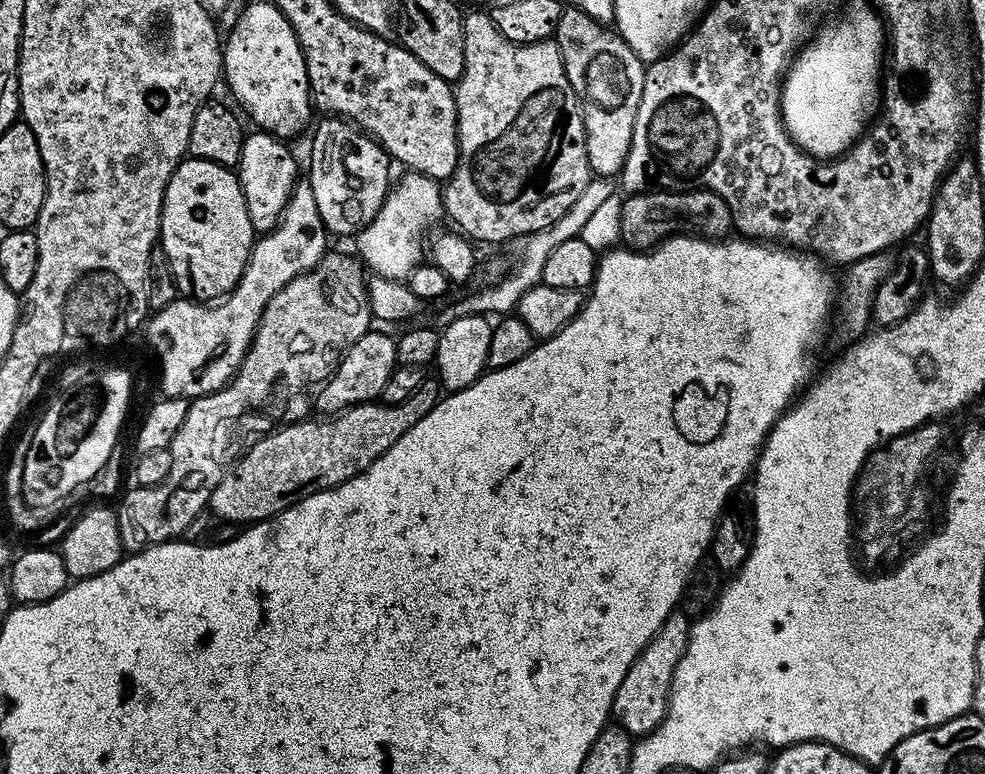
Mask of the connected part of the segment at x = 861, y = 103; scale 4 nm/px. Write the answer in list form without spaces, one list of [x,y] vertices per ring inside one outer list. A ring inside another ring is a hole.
[[[860,8],[849,18],[849,28],[817,31],[816,40],[815,36],[809,39],[797,51],[789,67],[780,89],[780,118],[794,143],[812,156],[835,158],[842,155],[864,135],[866,125],[873,119],[871,108],[875,109],[878,104],[878,93],[882,88],[882,61],[886,56],[886,24],[877,13],[876,16],[868,8]]]

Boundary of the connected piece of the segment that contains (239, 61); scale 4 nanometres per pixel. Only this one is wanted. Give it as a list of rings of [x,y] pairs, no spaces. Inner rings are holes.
[[[270,2],[252,4],[240,12],[232,33],[226,36],[222,44],[224,62],[222,76],[228,79],[228,88],[232,96],[240,100],[240,104],[252,115],[257,129],[271,132],[277,138],[296,136],[308,124],[308,119],[314,116],[312,96],[308,93],[308,75],[304,52],[298,46],[298,38],[290,26],[290,22]]]

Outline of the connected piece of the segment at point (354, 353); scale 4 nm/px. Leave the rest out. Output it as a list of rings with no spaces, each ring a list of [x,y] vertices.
[[[369,330],[358,338],[340,357],[335,372],[324,381],[316,396],[317,413],[339,414],[345,408],[353,408],[356,404],[367,404],[375,401],[382,394],[386,382],[398,366],[396,358],[396,340],[384,332]]]

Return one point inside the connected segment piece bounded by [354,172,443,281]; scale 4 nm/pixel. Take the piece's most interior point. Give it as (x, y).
(391, 243)

